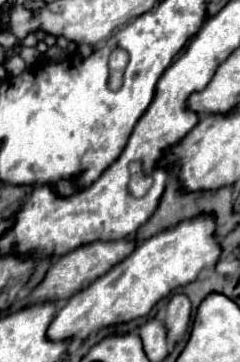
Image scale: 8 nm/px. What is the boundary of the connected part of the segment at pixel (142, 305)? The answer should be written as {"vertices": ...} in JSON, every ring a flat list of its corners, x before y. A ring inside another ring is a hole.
{"vertices":[[197,216,171,230,163,230,153,238,139,242,123,262,113,266,105,276,97,278,91,286,79,290,79,294,73,294,51,320,47,338,53,342,85,340,101,328,147,316,159,300,169,296,171,290,193,282,203,268,213,268,219,254,221,248,215,238,213,218]]}

